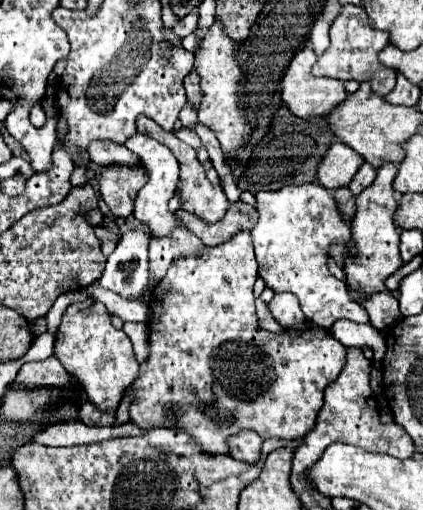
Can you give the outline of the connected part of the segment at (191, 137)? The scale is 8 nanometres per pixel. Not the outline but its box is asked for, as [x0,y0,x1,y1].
[176,128,204,150]

